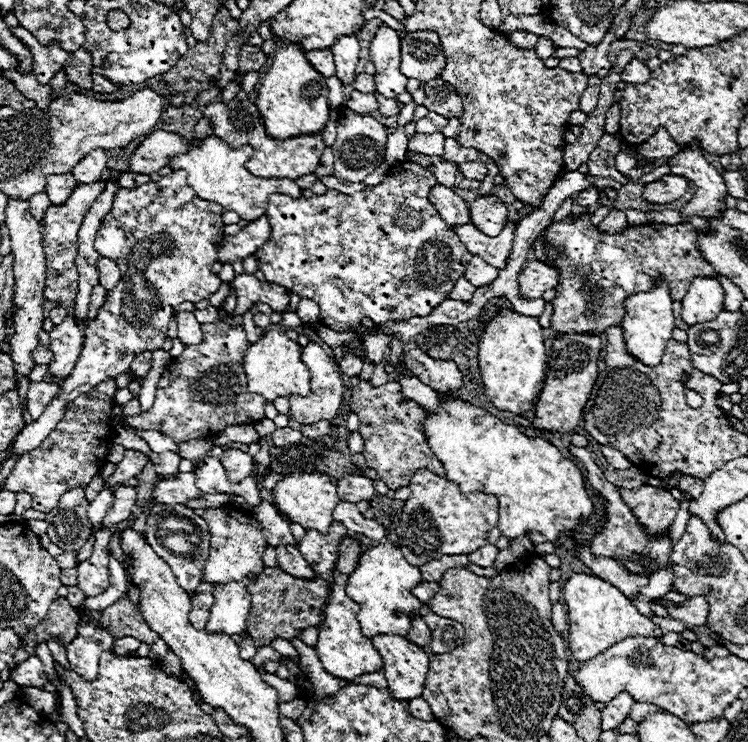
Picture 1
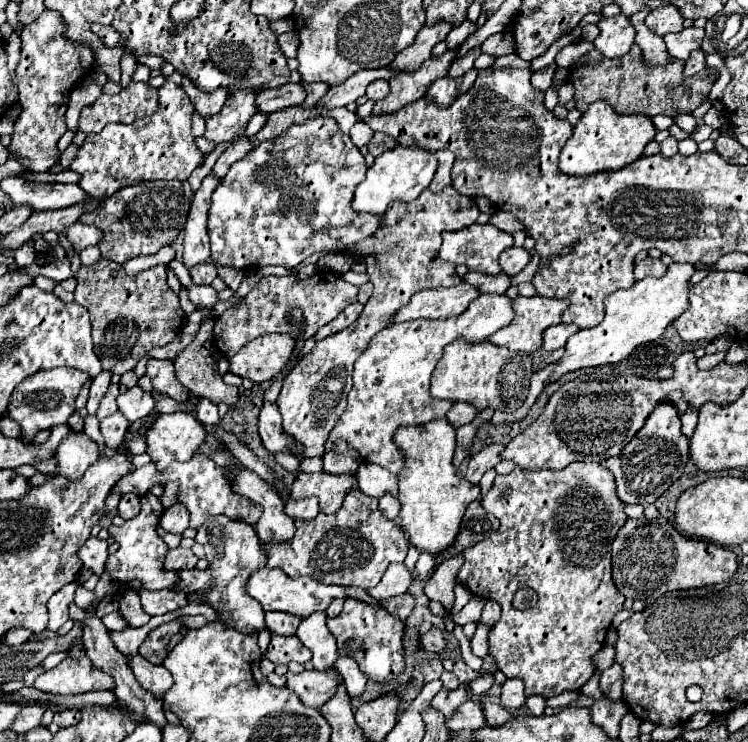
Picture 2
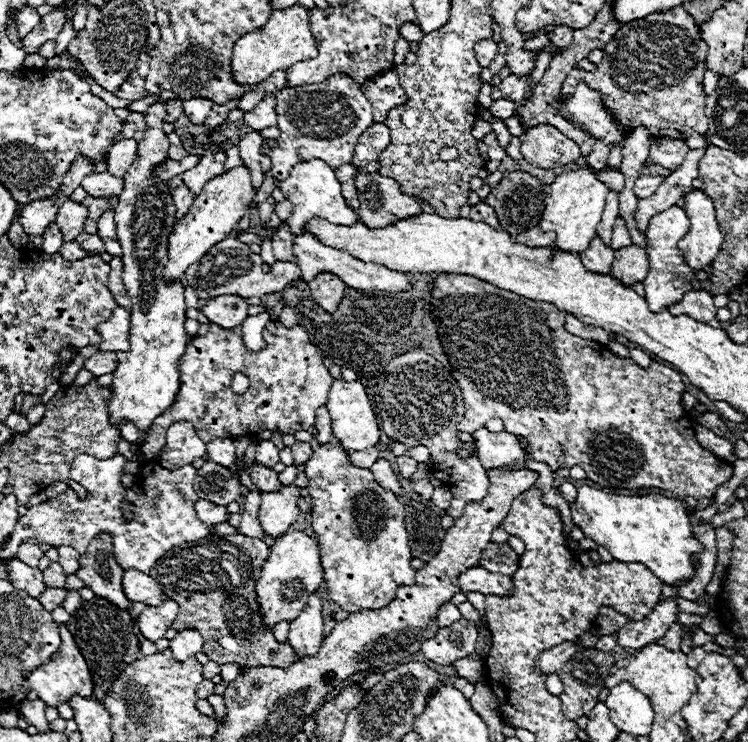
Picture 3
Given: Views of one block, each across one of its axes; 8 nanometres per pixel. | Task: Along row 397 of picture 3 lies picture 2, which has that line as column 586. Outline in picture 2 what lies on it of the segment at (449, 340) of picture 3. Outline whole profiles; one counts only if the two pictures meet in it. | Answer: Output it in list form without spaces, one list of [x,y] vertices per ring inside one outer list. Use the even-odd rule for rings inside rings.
[[[572,462],[568,464],[566,468],[554,472],[554,470],[520,470],[520,468],[514,468],[510,474],[506,476],[496,476],[490,492],[482,498],[482,506],[492,512],[494,516],[498,516],[500,520],[500,528],[498,532],[494,532],[490,538],[484,538],[482,542],[470,546],[464,550],[464,566],[460,568],[458,572],[458,582],[464,584],[466,588],[470,588],[470,592],[474,596],[480,596],[480,598],[490,598],[490,600],[496,600],[500,602],[502,606],[502,616],[500,620],[492,626],[490,630],[490,656],[496,660],[498,664],[498,670],[502,670],[506,674],[506,678],[520,678],[526,686],[526,696],[542,696],[542,698],[552,698],[552,696],[558,696],[560,692],[564,690],[580,690],[588,680],[590,676],[594,674],[594,666],[592,666],[592,656],[604,646],[604,638],[606,638],[606,630],[614,618],[614,614],[618,610],[622,610],[622,604],[624,604],[624,598],[618,594],[614,582],[612,582],[612,576],[610,576],[610,544],[614,542],[614,536],[618,534],[618,530],[622,528],[624,520],[628,518],[624,514],[624,506],[622,500],[618,500],[616,496],[616,484],[614,484],[614,476],[608,468],[604,468],[602,464],[594,464],[594,462]],[[520,588],[532,588],[536,590],[538,594],[538,604],[534,608],[528,608],[528,610],[516,610],[512,606],[512,598],[516,594],[516,590]]]

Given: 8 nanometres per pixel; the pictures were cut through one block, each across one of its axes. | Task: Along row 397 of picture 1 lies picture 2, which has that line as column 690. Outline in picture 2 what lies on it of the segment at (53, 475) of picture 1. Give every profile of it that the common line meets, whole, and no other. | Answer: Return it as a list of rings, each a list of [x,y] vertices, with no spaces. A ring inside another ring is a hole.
[[[634,44],[632,50],[624,58],[604,58],[598,50],[588,52],[578,62],[580,68],[570,68],[568,82],[576,86],[576,102],[578,110],[588,110],[590,102],[604,100],[608,102],[618,114],[644,114],[644,116],[678,116],[678,114],[692,114],[700,104],[702,98],[710,92],[712,82],[706,78],[706,70],[698,76],[684,78],[682,76],[682,62],[672,60],[668,66],[646,68],[642,62],[642,52]]]

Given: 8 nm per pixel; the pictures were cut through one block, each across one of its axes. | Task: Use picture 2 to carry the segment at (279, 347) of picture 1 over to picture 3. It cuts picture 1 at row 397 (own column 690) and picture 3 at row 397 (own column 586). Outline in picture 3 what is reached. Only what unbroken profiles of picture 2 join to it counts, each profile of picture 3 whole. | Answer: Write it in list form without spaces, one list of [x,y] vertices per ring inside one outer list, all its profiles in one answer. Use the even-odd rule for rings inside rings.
[[[336,378],[332,380],[330,392],[328,392],[328,412],[332,416],[332,434],[346,452],[364,450],[378,444],[380,428],[376,424],[376,416],[366,396],[366,390],[358,380],[356,382],[346,382],[346,380],[336,380]]]

